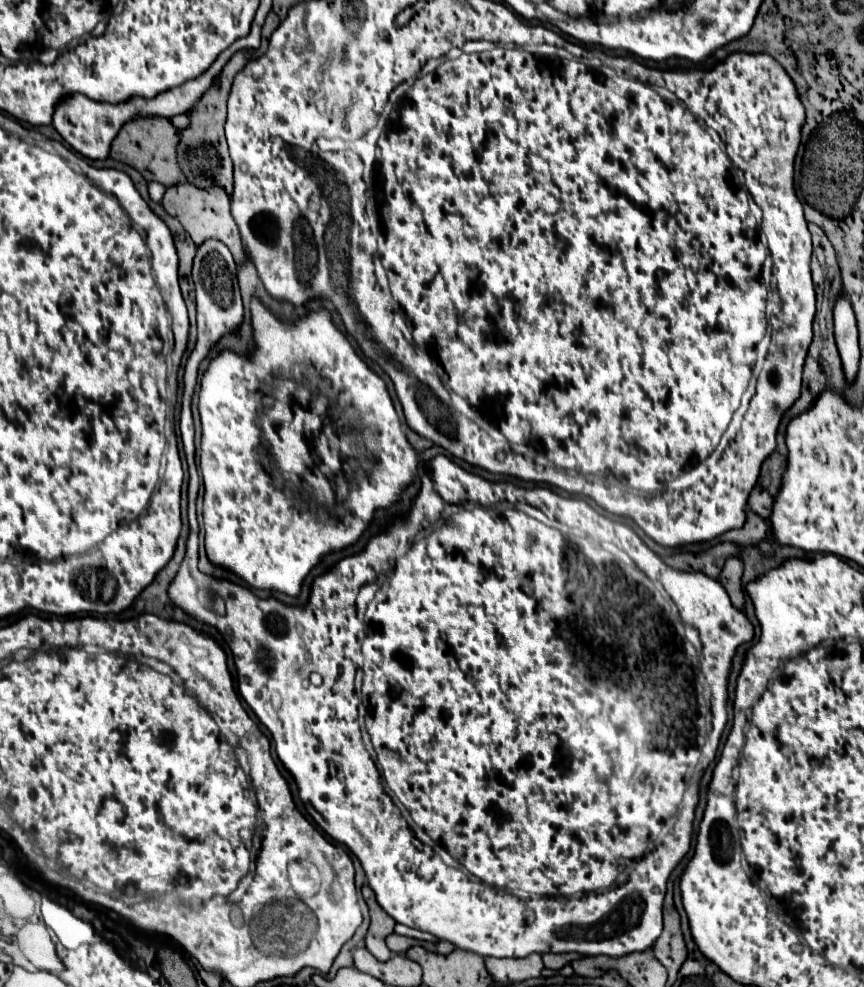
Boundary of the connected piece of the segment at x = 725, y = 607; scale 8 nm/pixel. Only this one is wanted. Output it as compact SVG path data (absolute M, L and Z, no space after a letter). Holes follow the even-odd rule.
M206 240L202 246L198 246L196 258L194 258L194 268L192 268L192 278L194 278L194 286L196 286L196 306L198 306L198 342L196 342L196 348L192 350L192 354L190 354L190 358L186 362L186 368L184 368L186 370L186 374L184 374L184 384L186 384L184 404L186 406L182 408L182 416L180 416L182 444L184 444L186 461L189 465L187 516L188 520L190 520L190 536L188 536L186 556L182 560L182 566L180 566L178 574L174 576L174 580L168 586L168 596L170 596L174 606L178 606L182 612L192 616L194 620L198 620L202 624L208 624L208 626L214 626L222 634L224 642L230 646L232 656L234 656L234 664L236 664L236 670L238 670L238 692L246 700L246 704L252 708L252 712L258 716L258 720L272 734L272 740L276 744L276 754L278 754L280 762L284 764L284 768L294 778L296 788L298 788L298 798L304 804L306 812L314 818L314 822L330 838L334 838L336 842L348 846L348 850L360 860L360 864L364 868L364 874L366 874L366 882L374 890L378 904L396 922L406 924L406 926L416 928L416 930L422 930L422 932L430 932L438 940L448 940L460 950L468 950L468 952L480 954L484 958L488 958L488 956L524 958L524 956L528 956L532 952L538 952L538 954L576 952L576 954L582 954L582 956L620 958L620 956L626 956L626 954L632 954L632 952L644 952L644 950L652 948L652 944L658 940L658 936L662 932L662 904L664 904L664 896L666 896L666 880L672 874L672 870L680 864L680 860L688 854L690 844L692 844L692 832L694 832L692 824L694 824L695 809L699 802L699 785L698 783L690 783L692 776L694 776L694 768L696 768L696 756L701 754L700 768L707 768L716 757L722 730L724 730L724 726L728 722L726 702L728 702L728 678L730 678L730 672L732 672L732 658L736 656L738 646L742 646L744 642L750 642L754 638L754 626L748 620L748 616L732 604L728 592L724 590L724 586L716 578L710 578L710 576L706 576L702 572L674 570L658 554L654 554L628 524L616 522L616 520L612 520L612 518L608 518L604 514L598 514L584 499L560 496L554 490L542 488L542 486L528 490L528 488L518 488L518 486L508 484L508 482L488 482L488 480L484 480L484 478L480 478L476 474L470 474L470 472L462 470L458 464L454 464L450 458L446 458L442 454L434 456L430 460L430 464L424 464L424 472L420 476L422 478L422 488L420 488L420 494L414 498L414 504L408 510L408 514L404 518L394 518L392 524L384 532L372 536L362 552L338 560L336 566L332 566L324 574L316 576L312 586L310 586L310 598L308 598L308 602L304 606L286 606L286 604L282 604L282 602L278 602L274 598L260 600L248 588L242 588L242 586L232 584L228 580L218 580L214 576L202 574L198 570L198 520L196 514L196 500L201 478L195 462L195 430L191 402L194 386L196 386L196 376L198 376L198 364L206 358L208 350L222 336L232 334L242 326L244 306L242 306L242 298L240 298L240 288L236 284L234 258L232 258L230 250L222 242ZM466 500L478 502L482 506L475 505L474 508L470 509L466 509L465 506L461 507L460 512L456 512L456 514L452 514L448 518L446 526L438 526L428 536L414 542L410 550L402 558L396 560L394 568L386 572L388 552L378 552L378 550L394 550L392 544L390 546L386 544L388 542L386 538L400 538L400 536L394 536L396 528L402 534L408 528L406 520L432 520L432 522L438 522L440 512L444 510L444 502L460 504L460 502L466 502ZM378 572L386 572L388 578L384 580L384 584L376 592L374 600L366 608L366 614L364 614L364 638L362 638L362 648L360 648L360 652L362 652L362 672L364 672L362 694L364 694L364 700L368 702L366 732L370 734L370 740L372 740L372 746L376 750L378 764L382 768L382 774L384 774L384 780L386 780L388 788L402 802L402 806L410 812L410 818L414 820L414 824L420 826L426 834L430 834L432 840L442 844L448 850L450 856L456 856L460 866L464 870L470 870L469 876L464 874L462 870L456 870L456 868L444 864L442 858L430 846L424 846L416 838L414 830L402 818L399 808L392 802L392 798L384 792L380 772L371 756L368 756L368 752L364 750L362 732L360 732L360 728L356 724L360 701L356 696L354 686L357 667L355 661L351 661L354 650L350 648L350 645L352 645L350 640L356 640L356 632L358 632L356 596L358 596L358 590L366 582L374 580L374 576ZM196 582L204 582L208 588L212 588L218 596L224 598L226 616L206 616L210 612L204 612L204 606L196 600ZM689 656L699 658L693 670L690 662L688 662ZM701 670L707 682L696 682L694 676L697 674L694 674L694 672L701 672ZM312 672L318 672L322 676L320 686L314 686L310 682ZM394 682L402 682L400 692L394 692ZM632 682L636 684L636 702L634 702L632 692L628 692L628 686L626 686L626 684L632 684ZM697 683L702 683L702 690L704 688L704 690L709 691L709 696L711 696L710 690L712 690L712 730L710 730L709 734L710 706L704 700L702 692L698 690ZM404 704L420 704L420 708L404 708ZM670 814L678 818L672 832L664 838L664 842L654 852L646 854L650 842L654 842L660 836L660 828L664 826L664 822L672 818ZM630 866L634 866L634 868L630 870L628 882L620 884L614 890L610 890L616 884L618 876Z

